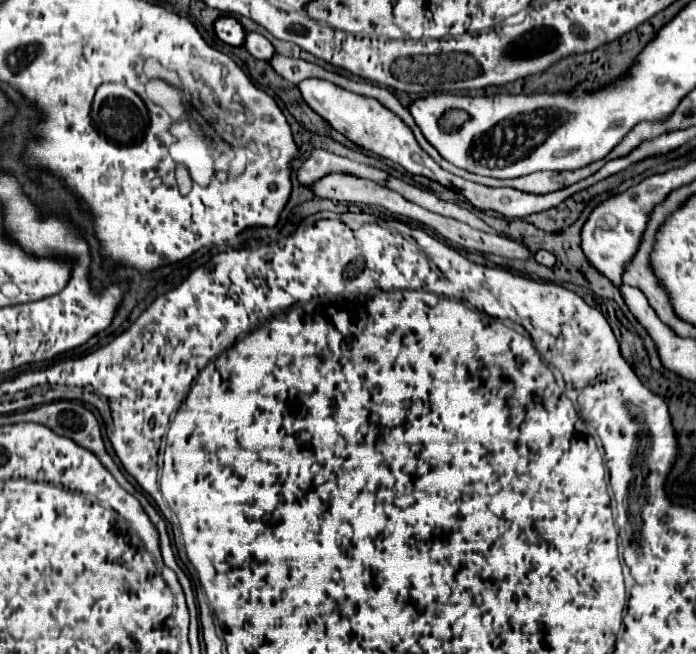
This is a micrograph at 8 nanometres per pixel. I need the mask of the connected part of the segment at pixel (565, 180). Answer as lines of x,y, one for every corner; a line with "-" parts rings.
566,170
566,172
534,172
528,176
520,178
510,178
510,180
498,180
498,178
488,178
488,176
478,176
474,182
486,184
486,186
512,186
520,188
524,192
552,192
560,190
564,186
570,186
574,182
582,180
580,170

